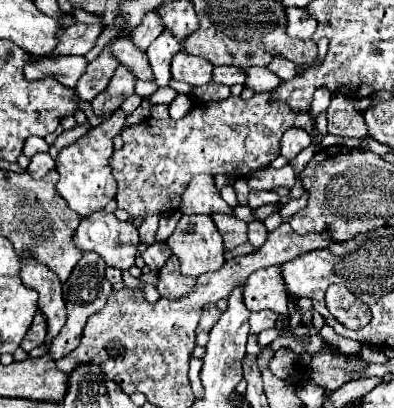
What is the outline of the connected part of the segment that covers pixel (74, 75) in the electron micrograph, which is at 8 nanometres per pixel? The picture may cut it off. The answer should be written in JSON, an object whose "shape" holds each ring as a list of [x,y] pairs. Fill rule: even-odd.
{"shape":[[[71,55],[71,57],[49,57],[49,59],[37,59],[35,63],[25,65],[25,77],[27,79],[41,79],[45,75],[51,75],[65,87],[75,87],[77,79],[85,73],[85,67],[89,61],[83,55]]]}

